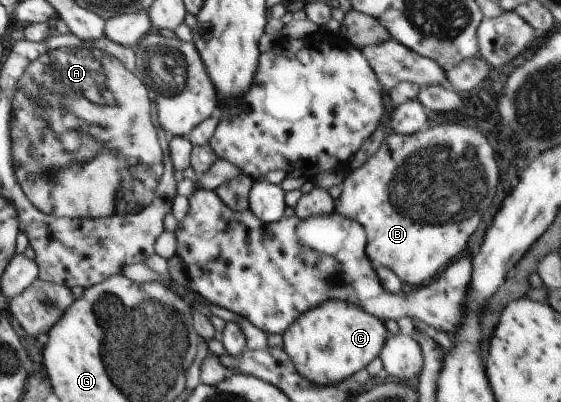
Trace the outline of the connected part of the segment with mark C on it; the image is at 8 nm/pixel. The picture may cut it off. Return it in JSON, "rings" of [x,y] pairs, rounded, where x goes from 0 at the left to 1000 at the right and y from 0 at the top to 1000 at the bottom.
{"rings":[[[585,744],[533,784],[503,831],[503,863],[540,938],[567,960],[581,960],[620,943],[638,920],[652,915],[667,891],[676,886],[693,833],[684,799],[652,776],[645,764],[635,761],[631,754]]]}

